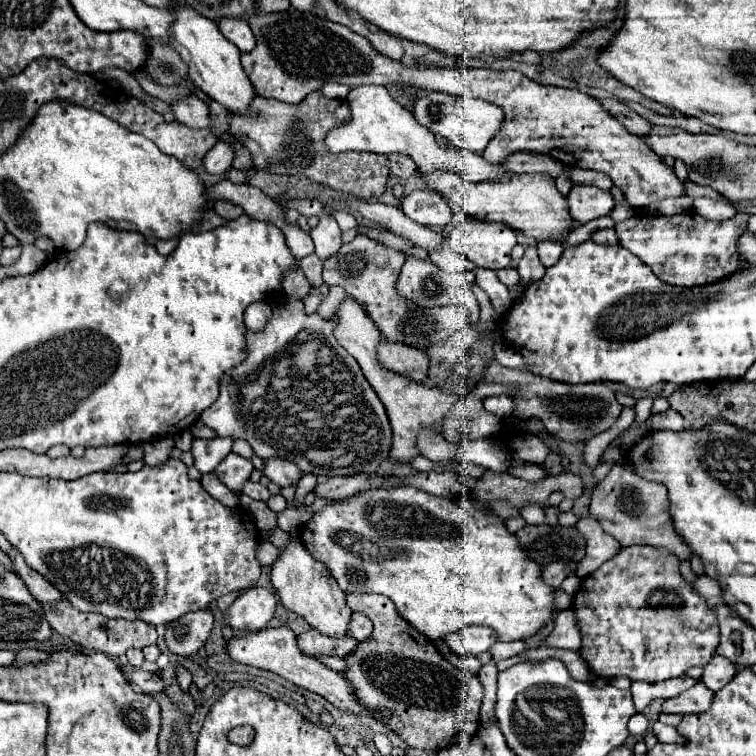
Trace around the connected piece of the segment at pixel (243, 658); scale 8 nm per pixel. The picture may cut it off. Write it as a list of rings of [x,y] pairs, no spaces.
[[[281,626],[281,628],[265,628],[265,630],[259,630],[259,632],[251,632],[247,636],[233,636],[229,640],[225,640],[225,650],[229,654],[229,658],[233,658],[235,662],[241,662],[241,664],[249,664],[249,666],[257,666],[257,668],[263,668],[263,670],[269,670],[269,672],[275,672],[279,676],[283,676],[285,680],[293,682],[295,686],[301,686],[309,692],[315,692],[315,694],[321,694],[325,700],[329,700],[333,706],[337,708],[345,708],[345,710],[351,710],[355,714],[363,714],[367,716],[367,710],[355,700],[353,696],[353,690],[351,686],[347,684],[347,680],[323,666],[321,662],[317,662],[315,658],[303,654],[297,646],[297,636],[291,628],[287,626]]]

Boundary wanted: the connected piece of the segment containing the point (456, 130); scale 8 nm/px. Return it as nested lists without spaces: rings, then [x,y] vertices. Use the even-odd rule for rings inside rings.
[[[431,92],[419,96],[415,100],[413,116],[421,126],[429,128],[433,134],[443,136],[447,142],[469,152],[483,152],[503,122],[503,110],[499,110],[497,106],[479,98],[467,98],[467,96],[455,98],[443,92]]]

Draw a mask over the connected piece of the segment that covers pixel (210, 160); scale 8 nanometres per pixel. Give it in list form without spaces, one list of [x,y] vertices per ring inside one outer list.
[[[217,142],[209,154],[203,158],[203,168],[207,174],[215,174],[221,176],[231,168],[233,162],[233,150],[229,148],[229,144],[225,142]]]

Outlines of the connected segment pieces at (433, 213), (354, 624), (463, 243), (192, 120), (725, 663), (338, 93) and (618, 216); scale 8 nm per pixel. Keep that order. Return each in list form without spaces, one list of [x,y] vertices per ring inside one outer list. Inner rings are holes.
[[[415,190],[413,194],[405,196],[401,210],[405,212],[407,218],[423,224],[423,226],[447,226],[451,222],[451,208],[447,206],[447,202],[431,192],[431,190]]]
[[[353,612],[351,614],[351,622],[349,622],[349,634],[355,638],[355,640],[365,640],[373,630],[373,624],[371,620],[365,616],[365,614],[359,614],[359,612]]]
[[[465,220],[453,228],[447,238],[451,250],[469,256],[479,268],[501,270],[511,262],[511,250],[517,244],[515,230],[497,222]]]
[[[185,96],[171,102],[171,112],[179,124],[185,124],[189,128],[207,128],[209,124],[209,108],[197,96]]]
[[[713,656],[711,662],[705,666],[705,674],[703,674],[703,682],[709,690],[717,692],[721,690],[733,676],[735,676],[737,668],[723,656]]]
[[[327,84],[327,86],[323,86],[319,92],[321,92],[323,96],[327,96],[327,98],[343,98],[343,96],[349,94],[349,88],[339,86],[339,84]]]
[[[615,204],[615,210],[613,210],[609,216],[611,216],[615,222],[621,222],[621,220],[633,216],[633,214],[637,214],[637,210],[631,208],[629,204]]]

